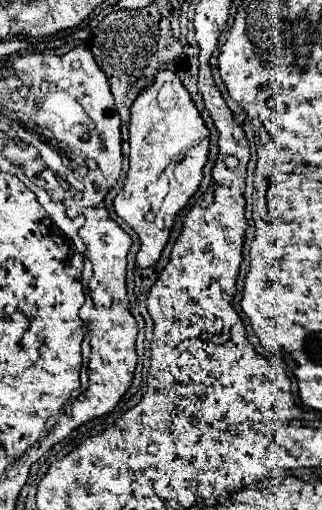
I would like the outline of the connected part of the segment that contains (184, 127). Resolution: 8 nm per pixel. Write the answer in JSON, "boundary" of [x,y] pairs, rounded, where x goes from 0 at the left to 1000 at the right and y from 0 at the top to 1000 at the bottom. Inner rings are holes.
{"boundary":[[[491,137],[478,161],[435,176],[429,192],[416,196],[404,212],[404,224],[410,224],[404,247],[398,247],[404,329],[398,329],[398,345],[391,345],[379,376],[354,388],[354,412],[435,463],[441,482],[422,502],[422,518],[435,525],[460,525],[460,522],[478,522],[484,510],[497,506],[497,494],[522,475],[528,447],[540,439],[553,412],[571,408],[584,388],[615,373],[627,357],[627,329],[646,314],[646,271],[640,271],[646,255],[590,184],[578,180],[559,153],[534,137]],[[596,278],[621,278],[621,282],[584,294]],[[571,294],[584,294],[578,306],[571,306]],[[559,306],[571,306],[571,314],[534,322],[540,333],[528,337],[522,329],[516,337],[528,349],[528,373],[522,373],[522,361],[491,361],[491,353],[509,341],[516,325],[540,314],[559,314]]]}

